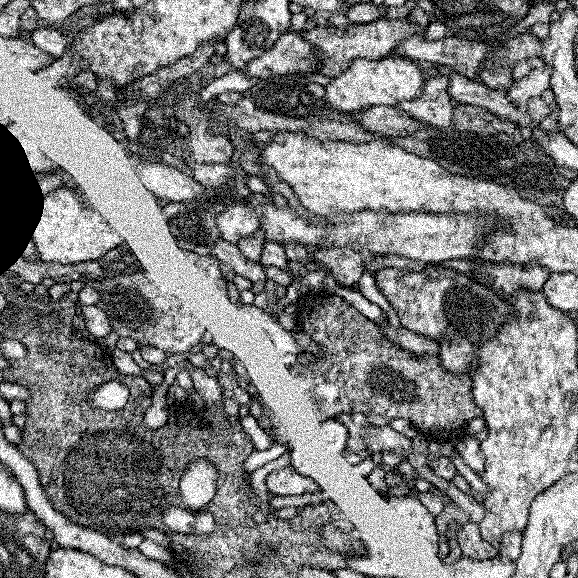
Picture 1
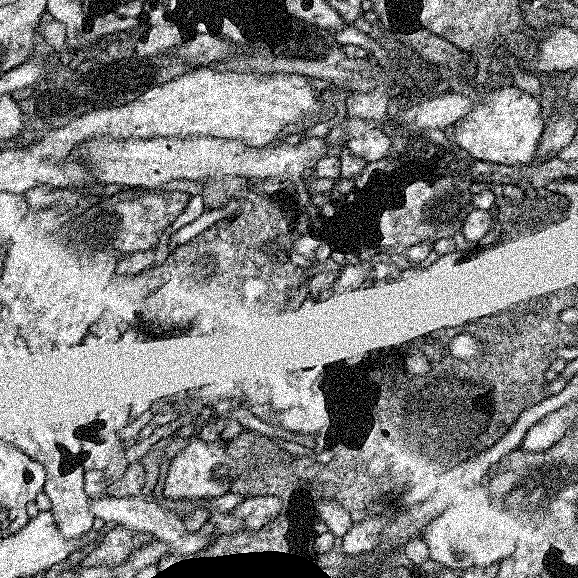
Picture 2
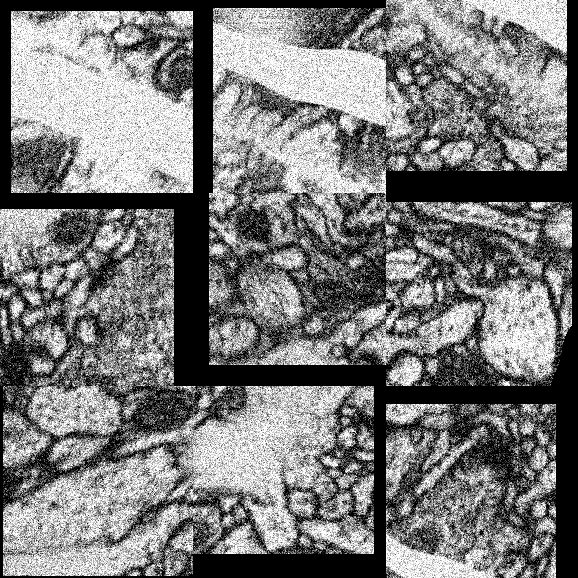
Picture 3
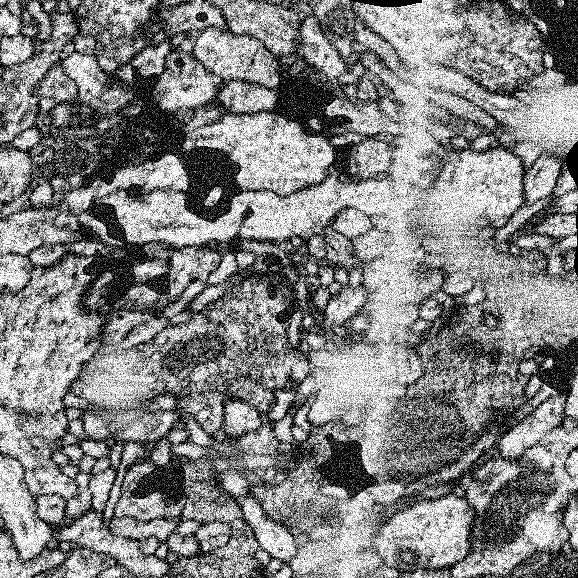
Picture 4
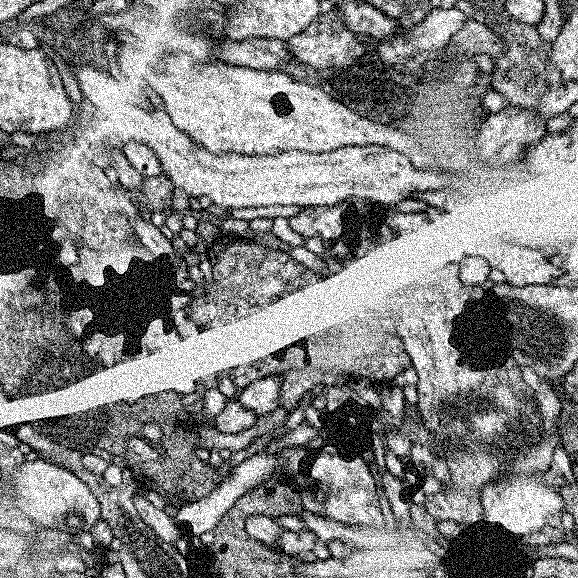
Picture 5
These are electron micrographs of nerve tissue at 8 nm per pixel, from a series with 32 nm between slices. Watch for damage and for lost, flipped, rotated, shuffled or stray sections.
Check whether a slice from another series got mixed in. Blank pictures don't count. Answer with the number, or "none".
none

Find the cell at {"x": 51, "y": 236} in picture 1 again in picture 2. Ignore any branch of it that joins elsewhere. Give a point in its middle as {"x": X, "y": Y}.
{"x": 504, "y": 128}

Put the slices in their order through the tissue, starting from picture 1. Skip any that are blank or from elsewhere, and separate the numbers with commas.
1, 2, 3, 4, 5

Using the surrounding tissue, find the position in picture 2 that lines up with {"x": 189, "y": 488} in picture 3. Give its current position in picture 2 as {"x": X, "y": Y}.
{"x": 335, "y": 127}

